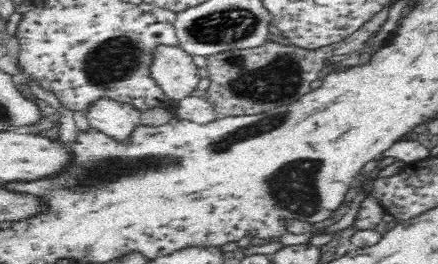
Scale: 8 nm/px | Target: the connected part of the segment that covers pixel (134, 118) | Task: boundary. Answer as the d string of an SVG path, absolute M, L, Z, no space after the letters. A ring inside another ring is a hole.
M100 100L85 113L91 129L119 143L127 143L133 137L136 128L141 126L140 115L135 107L111 100Z

